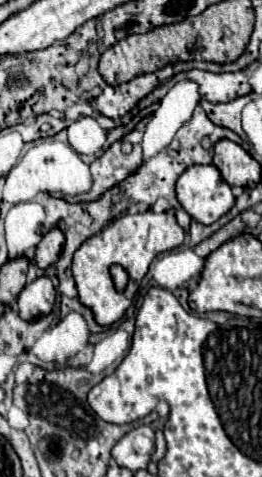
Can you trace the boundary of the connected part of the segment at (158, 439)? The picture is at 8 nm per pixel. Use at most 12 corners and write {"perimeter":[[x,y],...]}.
{"perimeter":[[155,431],[155,453],[151,461],[159,461],[165,455],[163,431]]}

